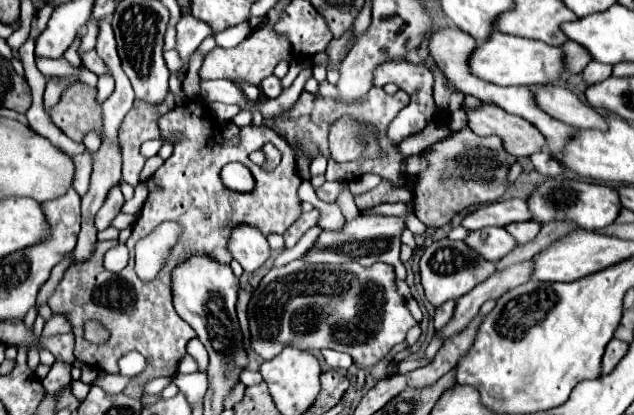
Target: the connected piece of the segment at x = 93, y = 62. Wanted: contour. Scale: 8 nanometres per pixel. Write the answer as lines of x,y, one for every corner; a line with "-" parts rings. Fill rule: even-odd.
88,50
86,54
82,54
82,64
92,70
96,76
102,76
102,74
108,74
108,70
104,70
104,62
100,62
96,50

